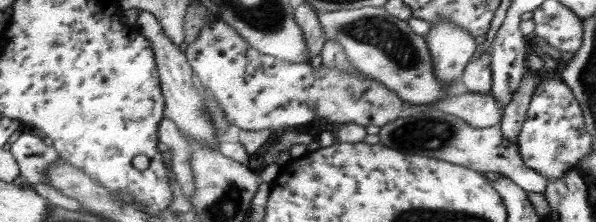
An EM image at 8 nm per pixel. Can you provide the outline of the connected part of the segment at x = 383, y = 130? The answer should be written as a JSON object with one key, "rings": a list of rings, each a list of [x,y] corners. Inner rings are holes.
{"rings":[[[432,108],[387,122],[380,127],[377,135],[380,138],[380,144],[399,150],[401,154],[416,154],[444,160],[454,165],[464,166],[480,174],[495,172],[506,175],[522,190],[528,192],[544,194],[547,187],[547,178],[526,167],[524,161],[521,160],[516,142],[510,142],[502,136],[500,123],[478,128],[464,122],[459,116]]]}

